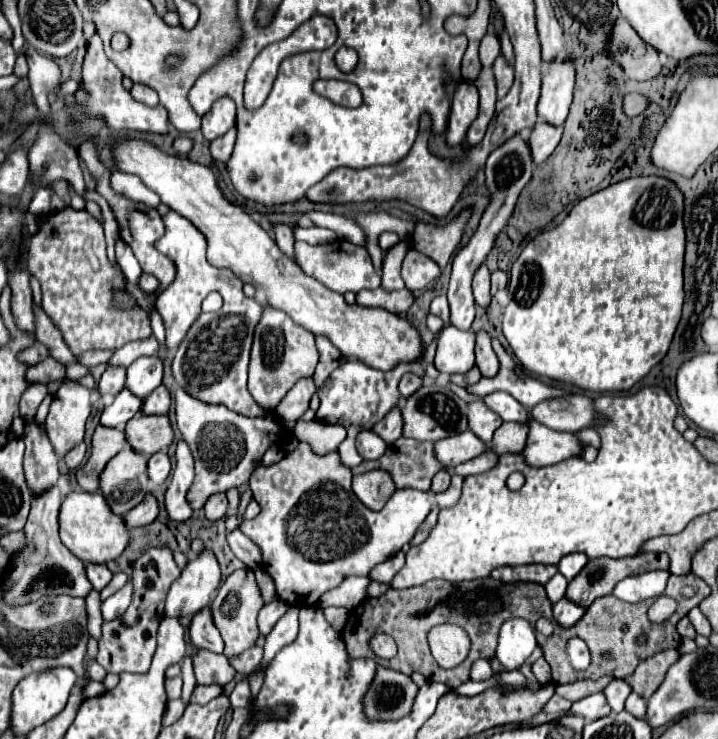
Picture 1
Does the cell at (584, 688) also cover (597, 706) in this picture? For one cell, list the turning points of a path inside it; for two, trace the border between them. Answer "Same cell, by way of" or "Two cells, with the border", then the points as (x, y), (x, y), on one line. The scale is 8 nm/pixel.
Two cells, with the border (572, 703), (576, 702), (577, 700), (586, 698), (591, 694), (597, 693), (598, 691), (602, 691)

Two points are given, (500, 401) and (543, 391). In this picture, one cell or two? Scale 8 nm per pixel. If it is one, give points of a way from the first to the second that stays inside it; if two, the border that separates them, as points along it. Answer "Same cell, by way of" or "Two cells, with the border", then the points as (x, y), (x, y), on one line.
Two cells, with the border (480, 397), (486, 396), (491, 392), (508, 392), (527, 409)

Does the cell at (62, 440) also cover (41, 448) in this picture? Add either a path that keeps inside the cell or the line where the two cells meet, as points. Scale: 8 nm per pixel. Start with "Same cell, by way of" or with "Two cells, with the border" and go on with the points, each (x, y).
Two cells, with the border (45, 428), (47, 436), (49, 437), (51, 444), (53, 445), (54, 453), (57, 453), (58, 461), (60, 462), (61, 484)

